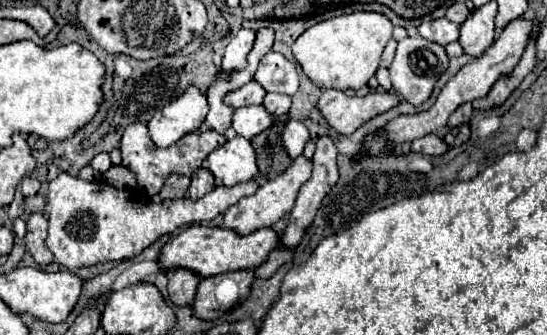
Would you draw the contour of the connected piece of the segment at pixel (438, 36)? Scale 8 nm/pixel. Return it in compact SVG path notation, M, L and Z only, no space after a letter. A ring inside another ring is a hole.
M439 17L439 19L421 19L417 33L421 37L425 37L427 41L439 43L439 45L447 45L451 41L459 39L459 25L449 21L447 17Z

